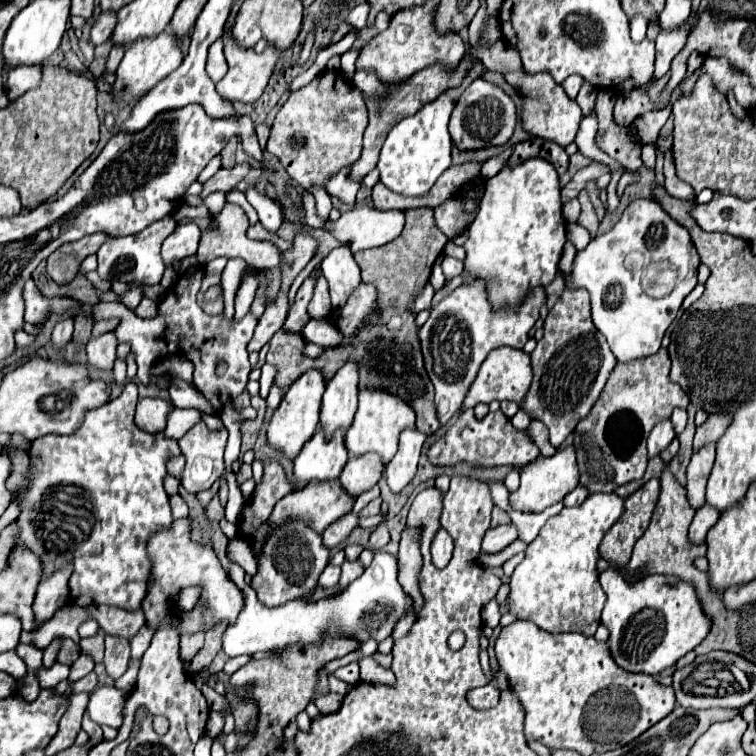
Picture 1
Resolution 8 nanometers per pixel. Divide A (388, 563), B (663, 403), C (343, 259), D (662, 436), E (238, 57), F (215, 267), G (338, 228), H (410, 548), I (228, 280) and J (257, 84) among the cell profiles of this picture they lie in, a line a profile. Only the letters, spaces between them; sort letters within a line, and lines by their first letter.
A
B
C
D
E J
F
G
H
I

